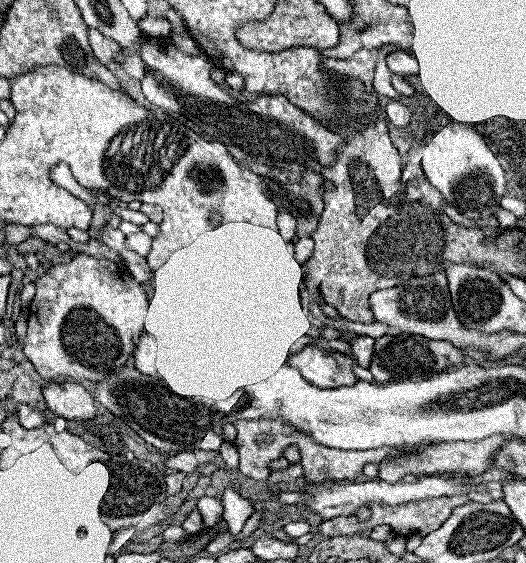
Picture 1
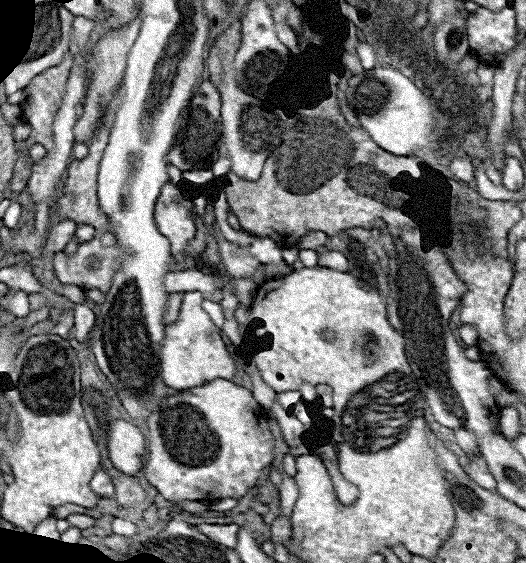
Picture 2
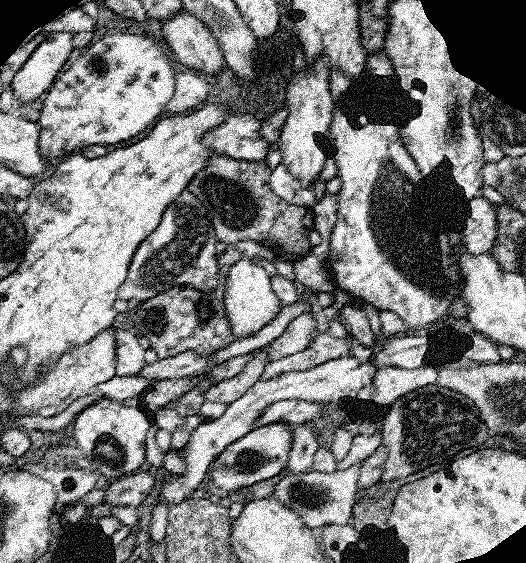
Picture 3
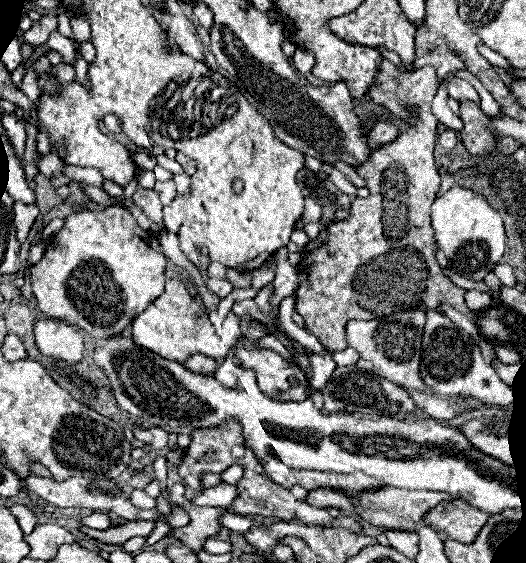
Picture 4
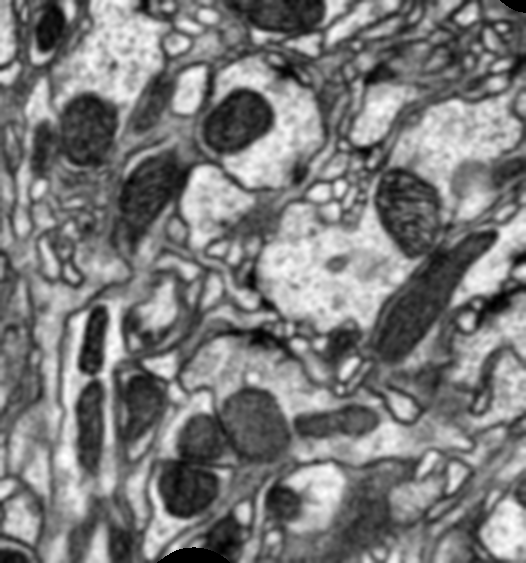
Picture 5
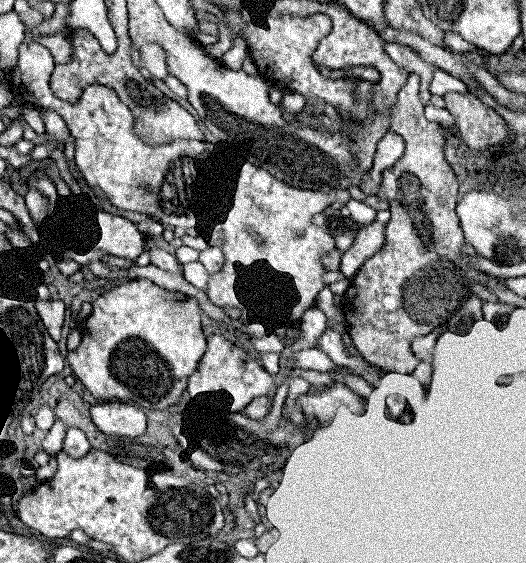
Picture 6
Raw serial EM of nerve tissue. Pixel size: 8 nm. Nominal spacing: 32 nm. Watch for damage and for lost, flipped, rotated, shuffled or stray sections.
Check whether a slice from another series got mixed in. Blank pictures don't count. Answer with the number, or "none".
3

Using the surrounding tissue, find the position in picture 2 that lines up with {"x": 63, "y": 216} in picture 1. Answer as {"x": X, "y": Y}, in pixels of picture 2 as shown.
{"x": 306, "y": 483}

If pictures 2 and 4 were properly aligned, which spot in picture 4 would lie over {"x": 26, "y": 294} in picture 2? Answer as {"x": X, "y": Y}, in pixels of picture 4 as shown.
{"x": 153, "y": 500}

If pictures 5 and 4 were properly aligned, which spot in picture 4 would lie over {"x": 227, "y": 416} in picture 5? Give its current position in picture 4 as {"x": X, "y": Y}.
{"x": 377, "y": 308}

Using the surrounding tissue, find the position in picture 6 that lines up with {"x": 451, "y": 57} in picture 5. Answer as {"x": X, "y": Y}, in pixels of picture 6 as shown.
{"x": 37, "y": 171}

